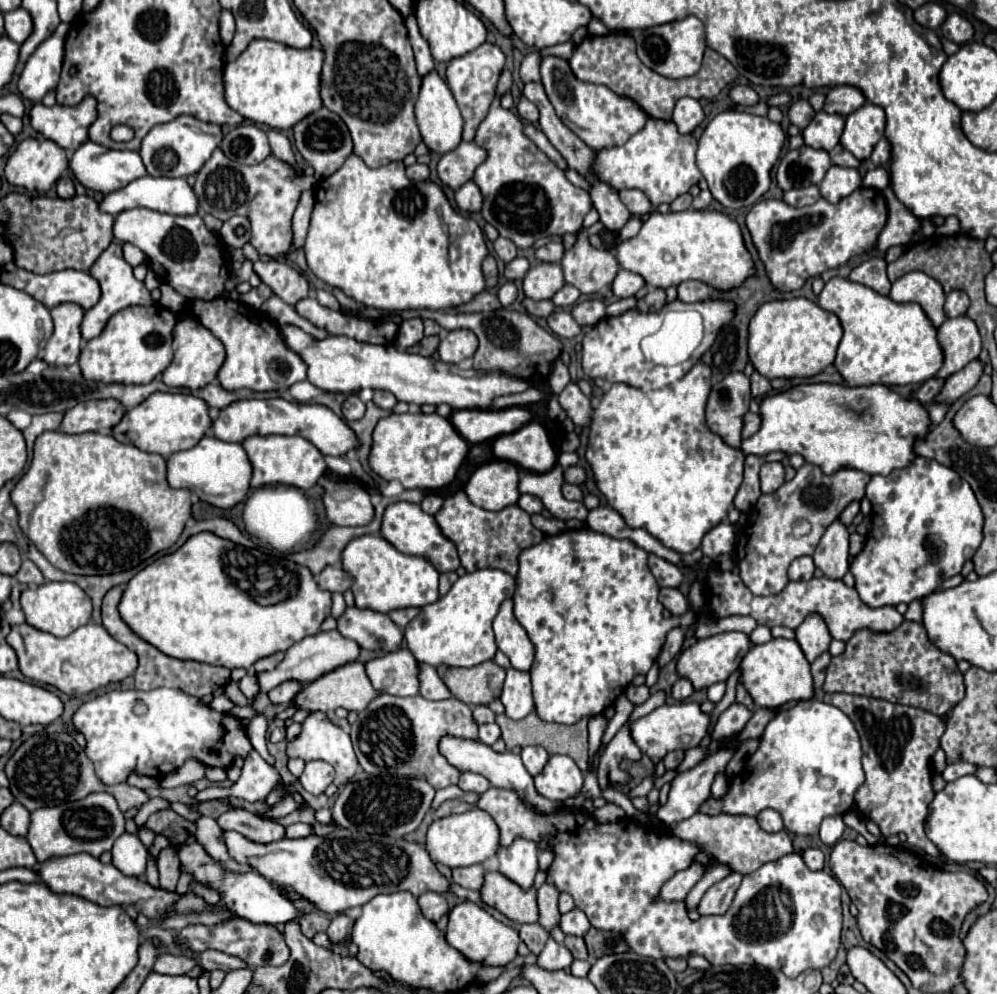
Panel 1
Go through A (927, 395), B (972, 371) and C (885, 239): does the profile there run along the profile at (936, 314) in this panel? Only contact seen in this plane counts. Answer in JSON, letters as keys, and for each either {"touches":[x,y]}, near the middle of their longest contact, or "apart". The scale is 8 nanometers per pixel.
{"A":"apart","B":"apart","C":"apart"}

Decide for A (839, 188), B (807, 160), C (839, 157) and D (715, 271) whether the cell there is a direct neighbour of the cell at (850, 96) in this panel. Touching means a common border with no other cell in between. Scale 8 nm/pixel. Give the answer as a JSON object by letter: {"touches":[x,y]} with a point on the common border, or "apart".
{"A":"apart","B":"apart","C":"apart","D":"apart"}

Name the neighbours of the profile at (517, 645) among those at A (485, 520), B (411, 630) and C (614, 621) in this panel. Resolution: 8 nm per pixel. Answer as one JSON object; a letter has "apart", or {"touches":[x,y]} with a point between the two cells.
{"A":"apart","B":{"touches":[493,621]},"C":{"touches":[525,632]}}

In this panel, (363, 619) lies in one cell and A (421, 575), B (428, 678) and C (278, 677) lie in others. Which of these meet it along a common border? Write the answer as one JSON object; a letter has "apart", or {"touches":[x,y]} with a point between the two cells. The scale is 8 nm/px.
{"A":{"touches":[370,609]},"B":"apart","C":{"touches":[349,638]}}

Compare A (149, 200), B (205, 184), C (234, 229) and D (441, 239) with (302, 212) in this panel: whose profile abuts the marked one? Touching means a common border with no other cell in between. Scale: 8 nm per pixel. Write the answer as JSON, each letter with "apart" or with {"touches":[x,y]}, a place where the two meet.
{"A":"apart","B":{"touches":[294,212]},"C":"apart","D":{"touches":[310,218]}}

